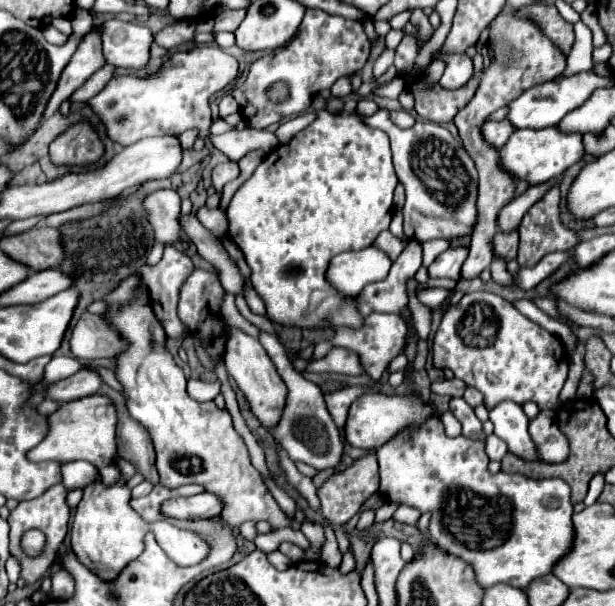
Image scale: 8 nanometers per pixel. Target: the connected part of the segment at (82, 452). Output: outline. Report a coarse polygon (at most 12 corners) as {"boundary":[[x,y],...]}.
{"boundary":[[92,394],[48,416],[32,462],[86,460],[106,486],[116,466],[116,408]]}

